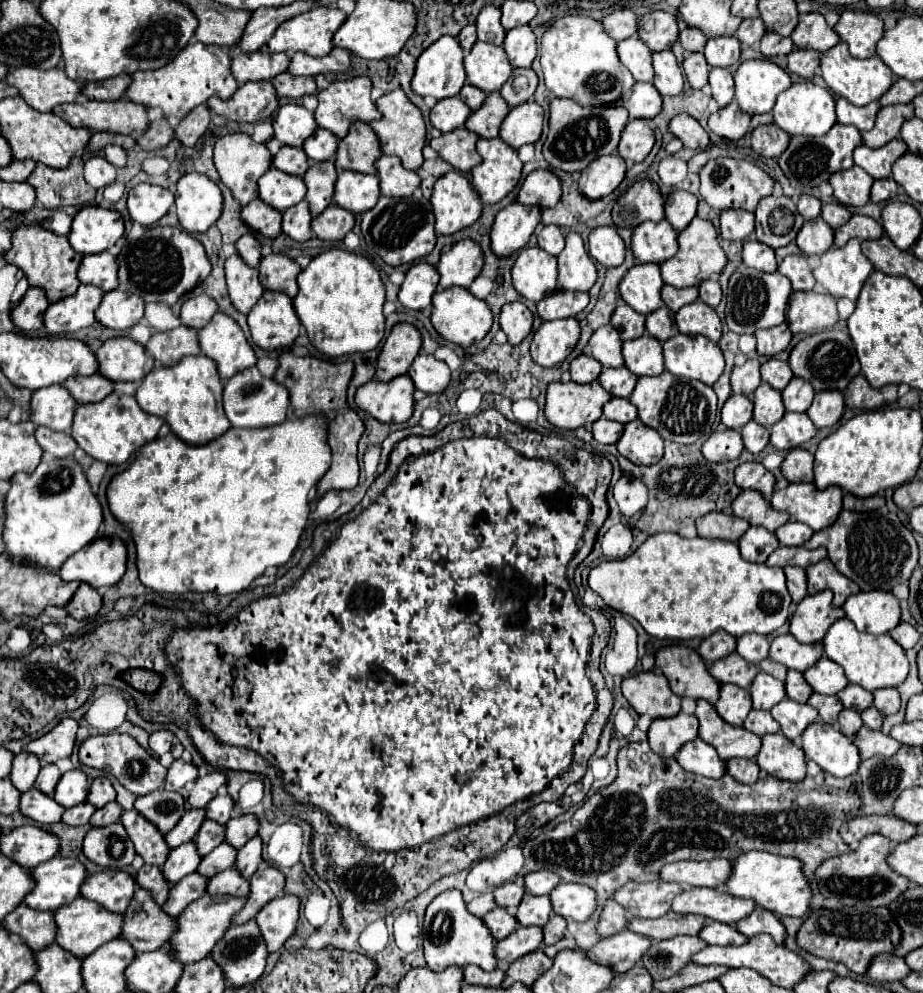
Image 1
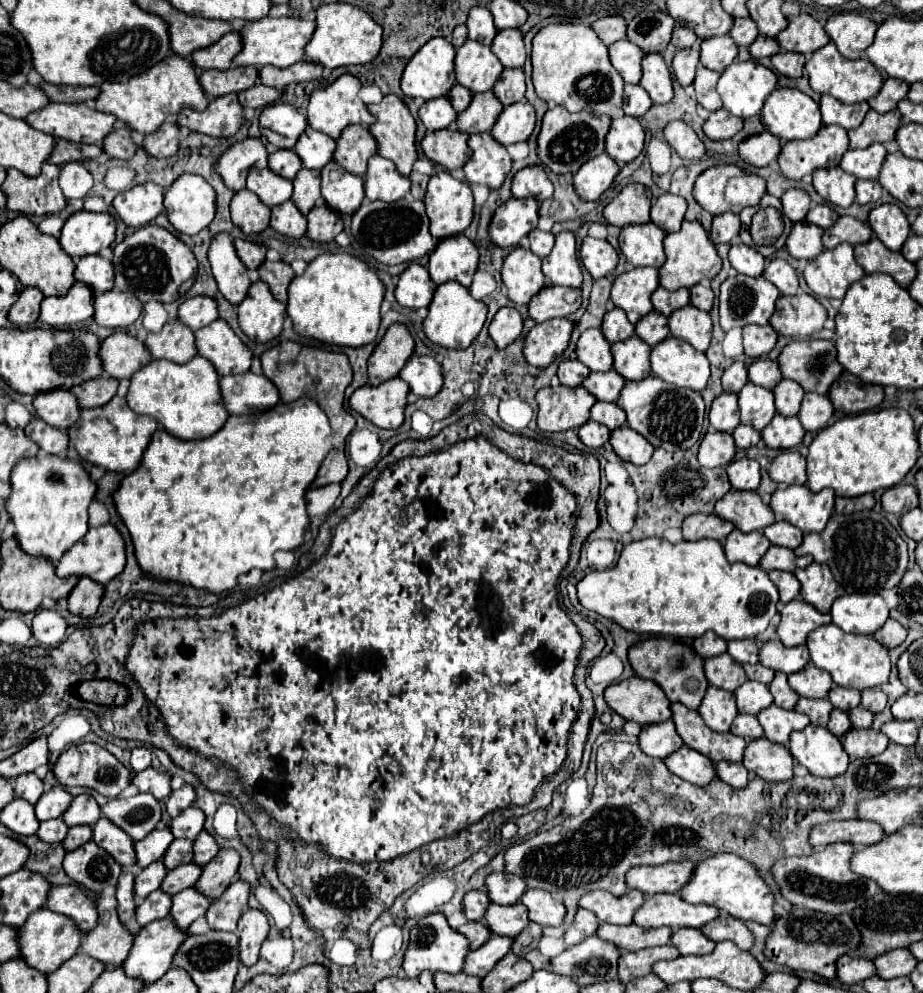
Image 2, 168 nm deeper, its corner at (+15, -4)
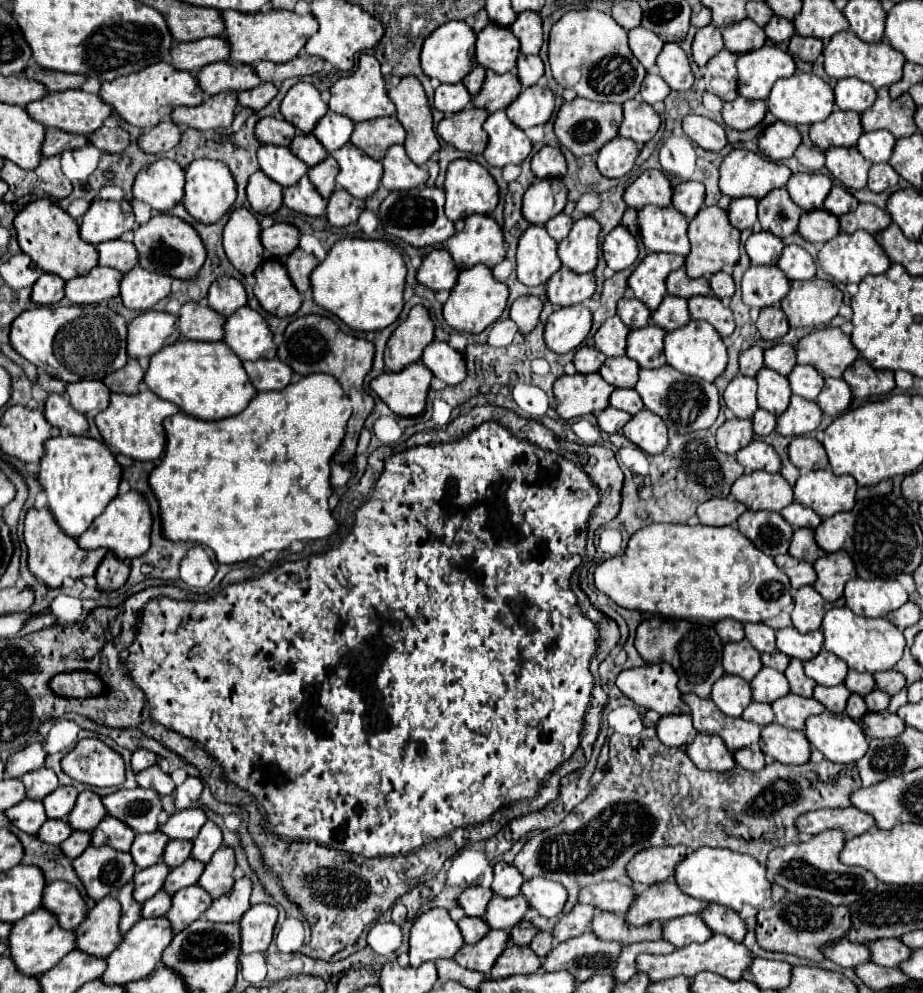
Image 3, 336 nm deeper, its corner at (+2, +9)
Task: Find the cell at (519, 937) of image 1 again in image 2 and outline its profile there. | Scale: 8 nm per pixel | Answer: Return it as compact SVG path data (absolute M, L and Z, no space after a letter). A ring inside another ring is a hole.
M490 937L480 949L470 951L464 959L464 973L474 977L484 977L508 951L510 951L512 939L510 937Z

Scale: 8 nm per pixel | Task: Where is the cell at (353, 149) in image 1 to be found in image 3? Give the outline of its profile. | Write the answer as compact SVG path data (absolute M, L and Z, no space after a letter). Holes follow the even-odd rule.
M381 116L355 124L351 142L365 150L373 160L383 160L385 152L393 144L403 144L405 130L395 116Z

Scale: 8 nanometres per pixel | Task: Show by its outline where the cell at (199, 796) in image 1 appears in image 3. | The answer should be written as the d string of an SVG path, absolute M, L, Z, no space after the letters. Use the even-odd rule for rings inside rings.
M189 776L181 786L177 786L175 790L175 806L177 810L185 810L185 808L191 808L193 800L197 800L203 792L203 782L201 778L195 778L195 776Z

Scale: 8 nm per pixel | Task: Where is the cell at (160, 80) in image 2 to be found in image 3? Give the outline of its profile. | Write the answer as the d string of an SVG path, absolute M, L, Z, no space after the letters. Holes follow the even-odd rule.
M157 62L153 66L147 66L145 70L139 70L137 74L127 74L123 78L115 78L113 82L103 82L99 96L103 98L103 102L111 104L125 122L149 130L161 120L169 118L175 106L201 104L205 92L197 86L197 78L191 72L181 72L169 62Z

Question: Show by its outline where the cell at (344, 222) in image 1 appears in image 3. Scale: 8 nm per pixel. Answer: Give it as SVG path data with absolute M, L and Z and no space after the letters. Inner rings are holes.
M341 186L335 188L335 192L331 194L329 202L327 202L327 222L331 226L347 226L357 222L361 210L365 208L363 200L353 198L351 194L347 194L345 190L341 190Z

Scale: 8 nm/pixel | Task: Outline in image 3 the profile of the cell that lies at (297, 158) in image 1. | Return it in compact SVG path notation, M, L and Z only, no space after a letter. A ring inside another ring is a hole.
M299 132L295 138L293 138L293 142L291 142L291 152L297 156L297 158L301 158L307 166L315 166L315 164L319 164L325 156L327 156L327 152L325 152L325 148L321 146L321 142L313 136L313 134L303 134L303 132Z

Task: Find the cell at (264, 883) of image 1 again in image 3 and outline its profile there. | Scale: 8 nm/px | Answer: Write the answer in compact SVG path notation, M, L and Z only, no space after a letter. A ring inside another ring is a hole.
M243 876L237 880L229 894L213 900L211 908L205 910L205 918L211 922L239 922L241 916L249 910L249 896L251 896L251 880Z

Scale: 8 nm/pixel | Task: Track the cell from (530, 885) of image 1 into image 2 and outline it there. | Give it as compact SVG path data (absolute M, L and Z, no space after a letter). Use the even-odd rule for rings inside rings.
M490 873L486 877L486 891L492 903L512 905L520 901L520 895L526 891L524 879L508 873Z

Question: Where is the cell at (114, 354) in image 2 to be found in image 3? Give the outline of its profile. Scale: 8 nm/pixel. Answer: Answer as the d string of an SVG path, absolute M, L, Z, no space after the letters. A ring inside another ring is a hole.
M141 312L129 322L127 330L127 354L131 358L149 358L179 340L177 318L167 312Z

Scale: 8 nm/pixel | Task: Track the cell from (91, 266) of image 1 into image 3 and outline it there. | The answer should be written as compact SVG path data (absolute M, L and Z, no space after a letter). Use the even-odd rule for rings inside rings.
M107 240L97 246L97 252L99 252L101 266L111 266L121 274L127 274L137 264L135 246L123 240Z

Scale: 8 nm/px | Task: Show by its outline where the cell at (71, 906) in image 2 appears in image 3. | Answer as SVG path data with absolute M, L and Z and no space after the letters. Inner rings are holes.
M55 880L45 886L43 908L55 912L59 924L67 930L75 930L87 914L87 902L83 900L83 896L73 884L63 880Z

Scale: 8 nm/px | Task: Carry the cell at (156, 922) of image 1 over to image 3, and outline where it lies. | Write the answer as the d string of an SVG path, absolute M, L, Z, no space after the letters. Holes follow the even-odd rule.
M115 896L99 900L83 920L83 924L75 930L77 934L77 948L105 958L105 954L113 952L113 946L121 942L123 934L119 930L121 920L121 904Z

